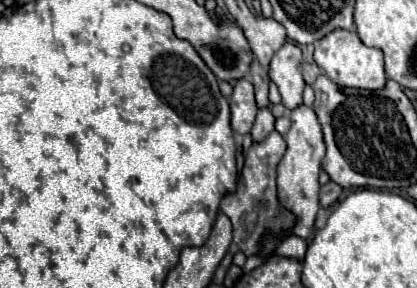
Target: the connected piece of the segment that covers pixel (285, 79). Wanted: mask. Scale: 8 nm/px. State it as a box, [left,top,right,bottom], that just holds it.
[270,41,302,109]

